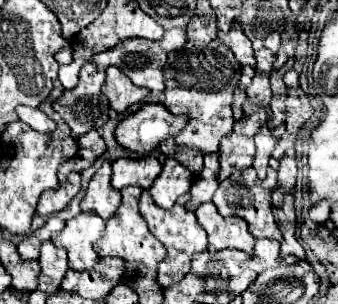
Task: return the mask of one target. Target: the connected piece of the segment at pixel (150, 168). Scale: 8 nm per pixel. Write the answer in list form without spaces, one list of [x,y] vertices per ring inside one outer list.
[[[118,158],[112,162],[112,186],[122,190],[124,186],[140,186],[148,190],[158,178],[162,164],[156,158]]]

